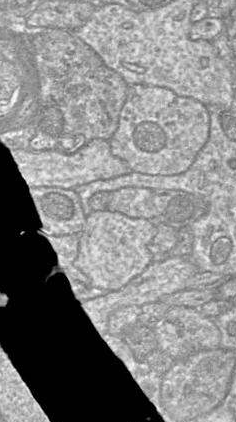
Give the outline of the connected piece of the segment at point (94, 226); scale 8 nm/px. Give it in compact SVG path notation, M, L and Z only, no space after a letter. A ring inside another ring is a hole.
M107 209L86 216L81 233L73 238L70 267L97 290L116 291L139 275L152 261L148 245L156 234L156 225L145 218L133 218Z

